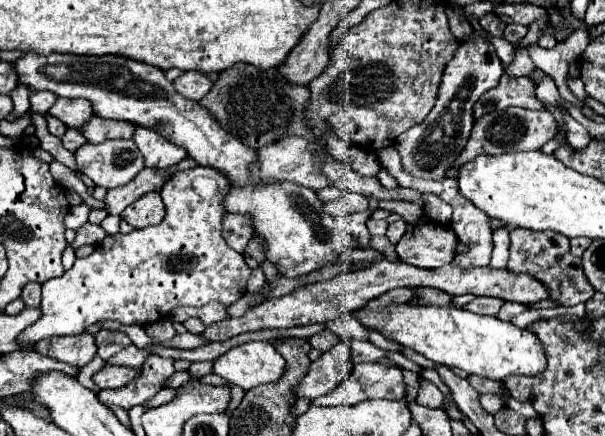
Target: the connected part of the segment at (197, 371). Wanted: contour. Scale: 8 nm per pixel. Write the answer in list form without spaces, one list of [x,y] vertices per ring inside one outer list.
[[[193,362],[191,368],[189,368],[189,374],[193,378],[201,378],[201,376],[207,376],[213,372],[213,362]]]

